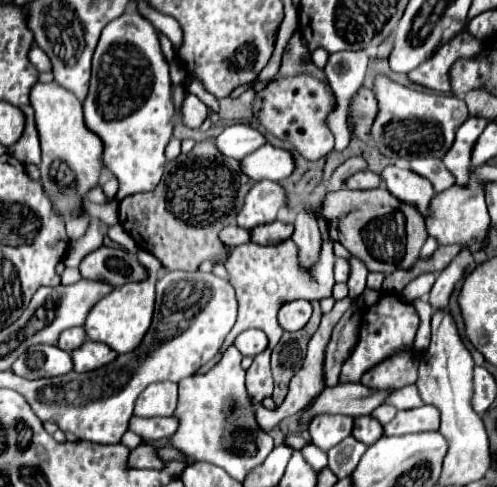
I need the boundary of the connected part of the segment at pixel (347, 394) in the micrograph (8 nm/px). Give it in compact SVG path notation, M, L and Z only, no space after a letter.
M343 383L335 387L325 387L303 411L299 421L305 425L319 415L349 415L361 417L369 415L375 407L383 403L389 391L371 391L361 383Z

